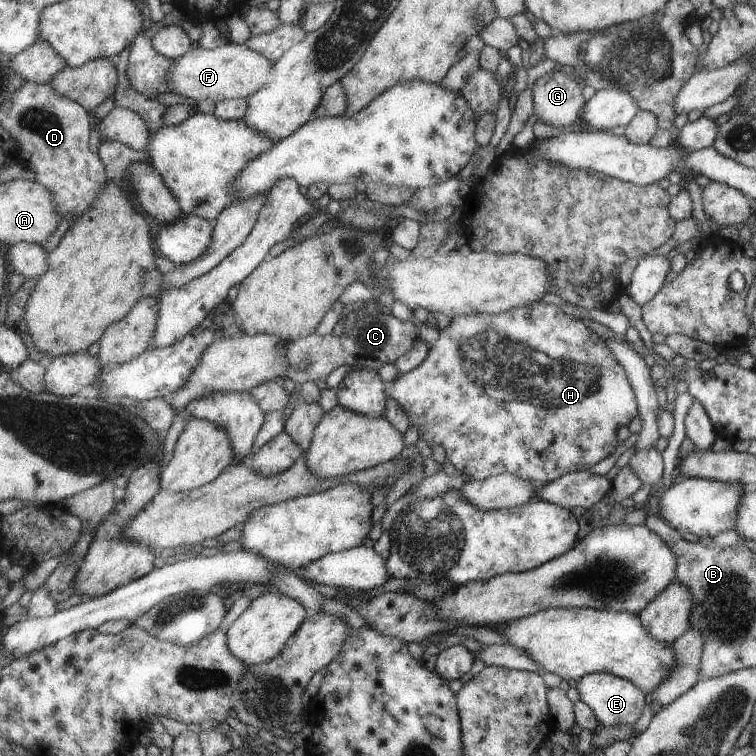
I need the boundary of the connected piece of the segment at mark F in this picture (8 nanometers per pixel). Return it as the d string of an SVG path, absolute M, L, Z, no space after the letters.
M225 42L213 50L192 48L183 56L174 58L169 66L169 72L165 74L165 86L169 88L169 92L193 98L196 102L211 99L216 103L227 99L246 98L267 84L271 68L271 60L253 52L245 44Z

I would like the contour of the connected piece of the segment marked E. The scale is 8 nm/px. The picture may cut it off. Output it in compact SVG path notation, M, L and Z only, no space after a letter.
M604 672L582 676L576 681L576 690L579 701L587 704L589 710L595 714L599 726L615 727L634 724L645 707L645 694L637 688L636 684Z

